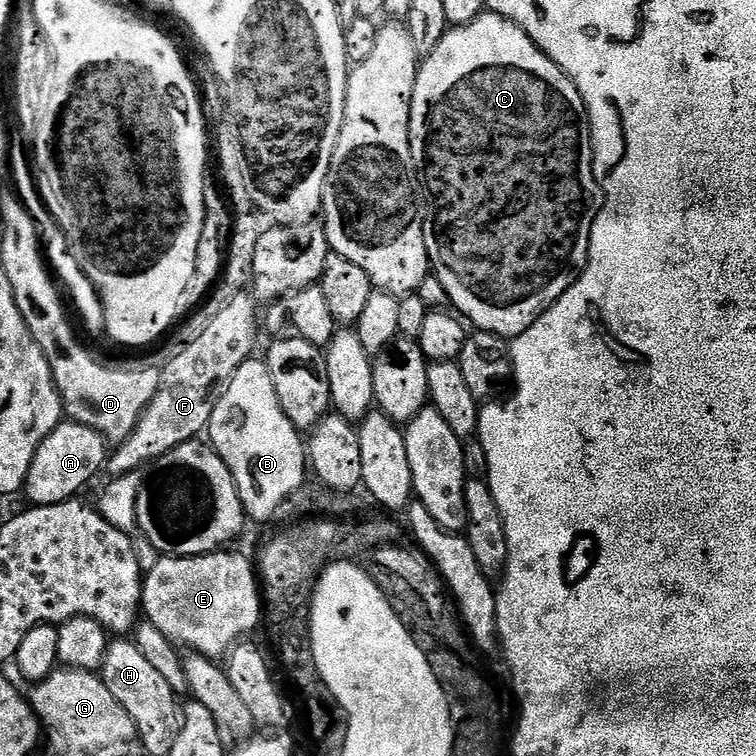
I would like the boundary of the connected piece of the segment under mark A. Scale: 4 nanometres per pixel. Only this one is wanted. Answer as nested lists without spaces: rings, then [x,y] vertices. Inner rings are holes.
[[[62,422],[38,446],[34,454],[34,462],[30,462],[30,474],[26,485],[26,493],[33,505],[57,504],[63,500],[71,500],[96,476],[96,471],[106,464],[106,441],[90,426]]]

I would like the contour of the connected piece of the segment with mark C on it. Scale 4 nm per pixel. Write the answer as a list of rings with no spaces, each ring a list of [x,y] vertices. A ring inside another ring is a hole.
[[[486,10],[474,22],[449,27],[434,54],[423,57],[414,82],[408,129],[410,150],[418,173],[418,188],[422,193],[428,262],[438,282],[446,286],[449,305],[469,325],[472,323],[473,329],[493,332],[495,336],[505,338],[521,336],[530,330],[530,326],[534,326],[534,322],[538,322],[543,312],[558,302],[558,298],[562,298],[562,294],[566,294],[568,287],[580,277],[588,264],[590,234],[602,203],[600,186],[592,169],[592,130],[588,126],[588,111],[574,82],[517,24],[499,16],[497,12]]]

